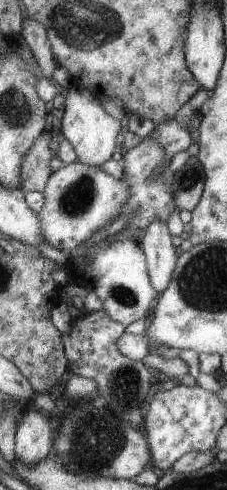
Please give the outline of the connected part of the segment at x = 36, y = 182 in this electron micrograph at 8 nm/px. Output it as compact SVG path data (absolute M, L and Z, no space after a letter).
M44 131L22 159L21 181L24 192L44 192L51 170L53 151L49 148L51 136Z

